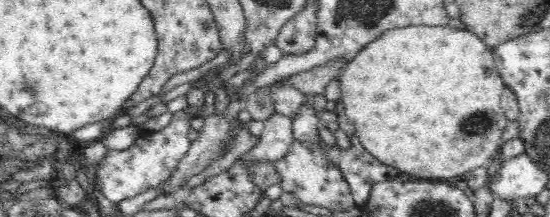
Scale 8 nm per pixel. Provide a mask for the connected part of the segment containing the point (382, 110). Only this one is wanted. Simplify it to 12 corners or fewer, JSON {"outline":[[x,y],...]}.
{"outline":[[386,30],[338,82],[378,162],[464,178],[506,86],[468,30]]}

